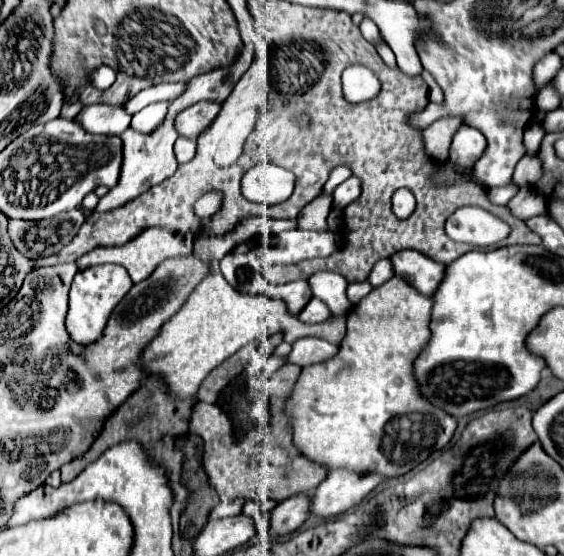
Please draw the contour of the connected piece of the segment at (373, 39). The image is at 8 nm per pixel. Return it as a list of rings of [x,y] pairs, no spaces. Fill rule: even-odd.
[[[368,18],[362,20],[362,24],[360,24],[360,32],[362,32],[362,36],[364,36],[370,44],[384,42],[384,40],[382,40],[382,34],[378,32],[378,26],[376,26],[372,20],[368,20]]]

